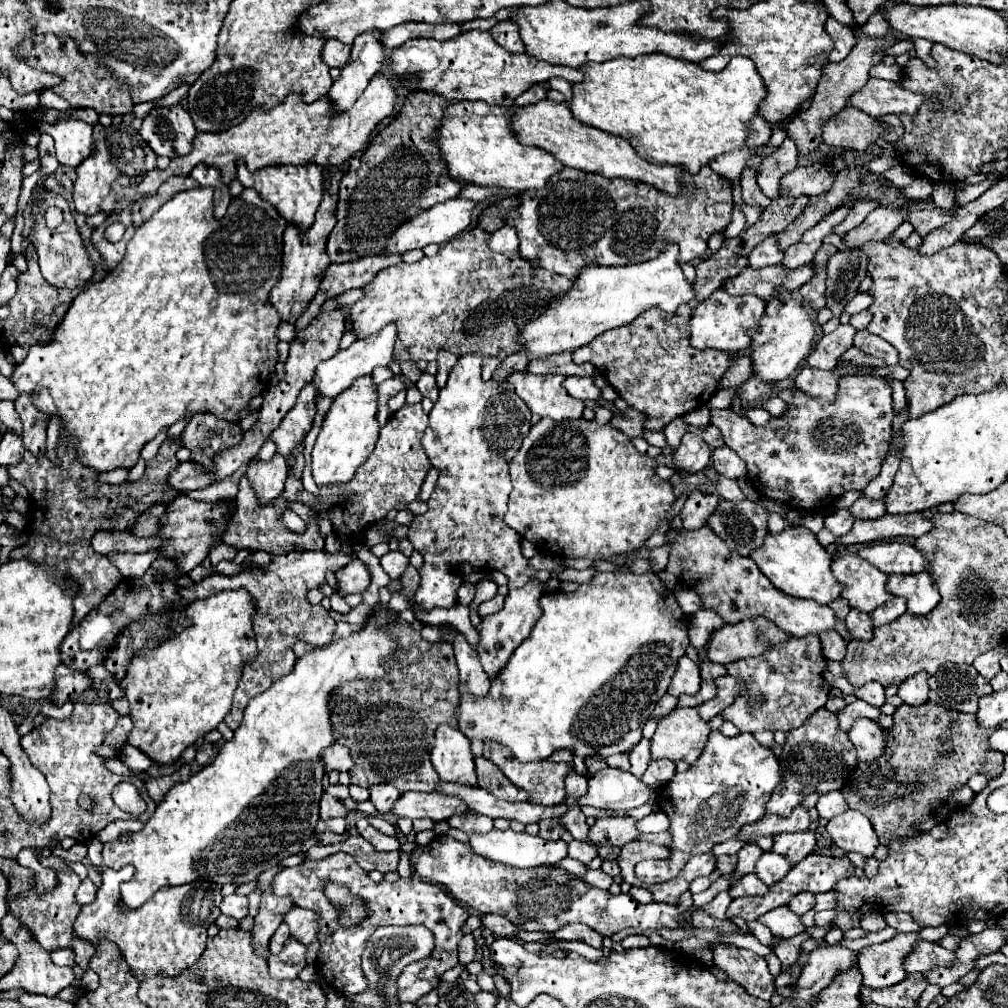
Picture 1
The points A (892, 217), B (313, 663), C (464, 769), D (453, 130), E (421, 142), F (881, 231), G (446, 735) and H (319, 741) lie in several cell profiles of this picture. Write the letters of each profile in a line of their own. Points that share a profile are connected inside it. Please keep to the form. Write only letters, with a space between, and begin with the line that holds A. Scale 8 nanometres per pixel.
A F
B H
C G
D
E

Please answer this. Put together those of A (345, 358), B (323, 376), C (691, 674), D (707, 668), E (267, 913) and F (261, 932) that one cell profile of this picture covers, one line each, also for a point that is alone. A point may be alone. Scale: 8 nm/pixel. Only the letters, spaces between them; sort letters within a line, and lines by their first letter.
A B
C
D
E F

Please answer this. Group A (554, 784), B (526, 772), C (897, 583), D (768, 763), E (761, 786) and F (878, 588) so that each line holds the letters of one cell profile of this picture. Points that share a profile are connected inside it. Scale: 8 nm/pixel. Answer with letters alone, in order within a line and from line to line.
A B
C
D E
F

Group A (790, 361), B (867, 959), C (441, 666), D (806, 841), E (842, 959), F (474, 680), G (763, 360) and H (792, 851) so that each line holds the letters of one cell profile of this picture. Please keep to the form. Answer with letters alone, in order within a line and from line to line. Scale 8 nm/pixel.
A G
B
C
D H
E
F

